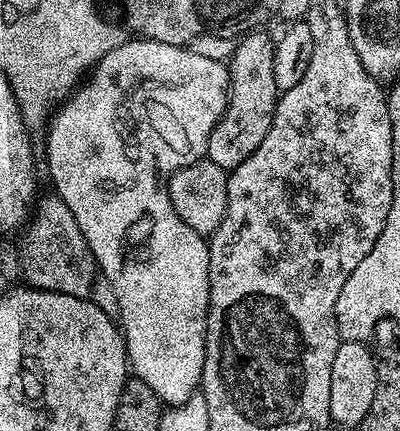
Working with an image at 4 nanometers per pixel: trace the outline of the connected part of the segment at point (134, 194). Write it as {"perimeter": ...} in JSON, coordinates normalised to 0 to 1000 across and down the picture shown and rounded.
{"perimeter":[[[315,90],[298,109],[288,109],[248,146],[233,153],[228,167],[183,209],[178,223],[130,265],[120,283],[123,320],[113,327],[113,374],[123,381],[123,411],[133,418],[140,455],[178,485],[198,534],[240,622],[253,622],[258,640],[273,650],[283,668],[283,689],[293,696],[298,761],[313,787],[318,847],[330,872],[345,884],[368,889],[378,907],[415,942],[458,940],[495,910],[503,891],[503,863],[513,840],[513,742],[523,729],[523,564],[505,543],[478,536],[458,508],[428,480],[423,459],[423,418],[458,387],[505,371],[523,353],[523,316],[548,285],[558,258],[573,237],[573,165],[575,153],[563,142],[518,137],[518,128],[498,128],[490,111],[398,100],[360,90]]]}

